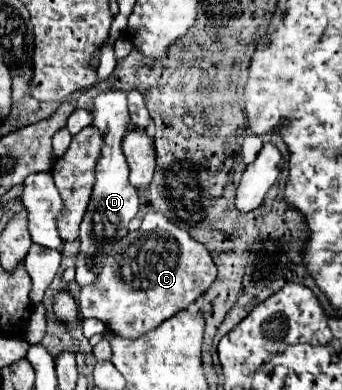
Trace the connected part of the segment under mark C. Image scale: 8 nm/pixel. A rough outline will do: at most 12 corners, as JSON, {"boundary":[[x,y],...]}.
{"boundary":[[148,212],[78,298],[138,338],[216,280],[200,242]]}

